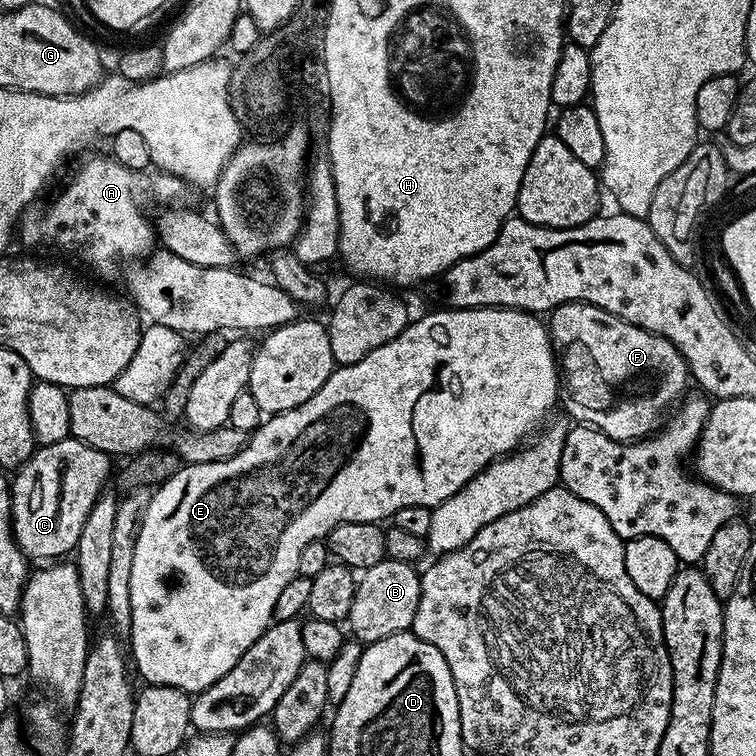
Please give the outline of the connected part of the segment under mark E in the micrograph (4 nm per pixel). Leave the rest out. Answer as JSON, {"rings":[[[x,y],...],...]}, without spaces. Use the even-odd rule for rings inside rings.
{"rings":[[[448,308],[440,311],[444,312],[428,312],[421,320],[413,319],[402,330],[402,334],[398,334],[398,338],[390,338],[390,342],[386,342],[386,346],[378,346],[378,350],[370,350],[370,354],[366,354],[366,358],[362,358],[362,362],[339,365],[332,371],[330,378],[326,378],[326,382],[322,382],[320,389],[310,398],[306,398],[306,402],[302,402],[302,406],[294,406],[285,412],[269,415],[260,427],[249,435],[248,445],[242,450],[238,450],[238,454],[234,454],[234,458],[226,458],[226,462],[184,464],[173,477],[152,492],[150,502],[146,506],[146,514],[142,518],[142,526],[138,530],[138,546],[134,546],[134,567],[130,570],[130,618],[132,619],[132,634],[130,637],[132,654],[130,650],[130,658],[133,663],[136,662],[136,668],[140,671],[140,676],[144,679],[143,683],[145,685],[174,686],[178,690],[189,694],[195,694],[214,686],[214,682],[218,682],[218,678],[222,678],[222,674],[229,672],[234,666],[234,662],[238,662],[238,658],[242,658],[242,654],[246,654],[246,650],[250,650],[250,646],[254,646],[254,642],[258,642],[260,635],[273,623],[276,614],[274,602],[278,602],[278,594],[286,587],[286,582],[290,582],[290,578],[297,576],[298,558],[302,554],[302,550],[306,550],[306,546],[310,546],[310,542],[324,540],[330,534],[330,530],[334,530],[334,526],[346,522],[370,522],[374,524],[387,521],[398,510],[402,510],[402,506],[437,508],[439,504],[446,502],[446,498],[458,494],[458,490],[462,490],[462,486],[466,486],[466,482],[474,479],[488,464],[493,464],[501,456],[517,451],[537,431],[535,428],[551,414],[552,407],[555,404],[557,407],[558,397],[562,392],[562,376],[558,371],[558,356],[552,347],[549,325],[545,321],[543,324],[540,321],[543,319],[539,315],[523,312],[517,308]]]}

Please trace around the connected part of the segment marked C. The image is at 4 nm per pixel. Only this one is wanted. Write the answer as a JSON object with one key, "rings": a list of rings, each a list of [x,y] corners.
{"rings":[[[71,438],[37,447],[10,480],[12,534],[21,552],[33,561],[40,560],[36,562],[47,561],[47,556],[64,558],[67,552],[75,553],[78,534],[86,526],[92,503],[101,495],[100,487],[107,482],[112,464],[113,457],[102,450]]]}

